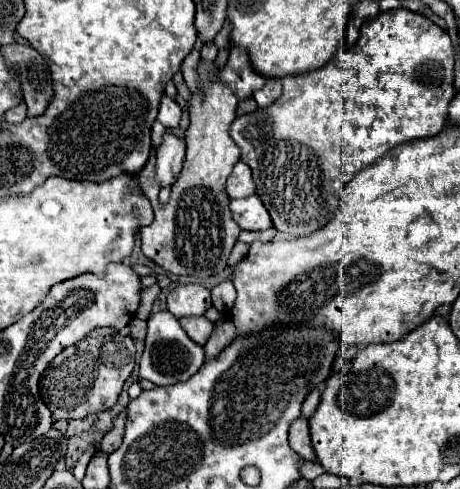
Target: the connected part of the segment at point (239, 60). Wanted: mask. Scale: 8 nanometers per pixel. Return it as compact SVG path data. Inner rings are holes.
M233 47L229 53L227 65L219 73L219 79L235 93L235 97L239 101L249 99L253 95L253 91L257 91L265 85L265 79L261 75L257 75L247 61L249 59L247 59L245 51L239 47Z

